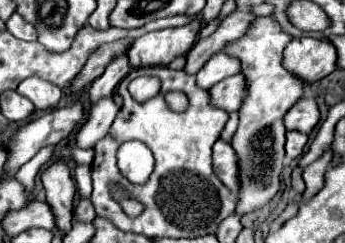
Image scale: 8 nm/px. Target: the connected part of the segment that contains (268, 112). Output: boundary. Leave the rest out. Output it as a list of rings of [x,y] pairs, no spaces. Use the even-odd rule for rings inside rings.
[[[257,17],[241,39],[227,43],[223,49],[227,55],[241,61],[241,73],[247,81],[247,95],[239,107],[239,127],[231,139],[231,147],[239,159],[239,193],[235,209],[239,217],[265,207],[281,189],[279,177],[287,133],[283,127],[283,115],[301,99],[305,89],[303,81],[297,81],[281,65],[283,47],[289,41],[291,37],[283,33],[271,17]]]

